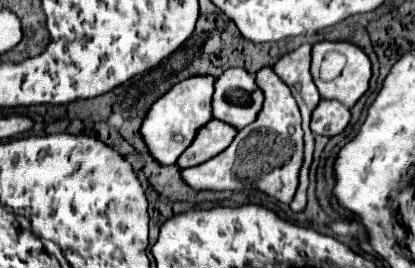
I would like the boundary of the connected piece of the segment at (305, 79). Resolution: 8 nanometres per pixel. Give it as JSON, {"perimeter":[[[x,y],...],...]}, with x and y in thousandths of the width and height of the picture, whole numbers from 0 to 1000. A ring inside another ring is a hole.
{"perimeter":[[[728,164],[723,179],[684,201],[665,239],[660,269],[699,321],[723,418],[728,418],[728,478],[747,485],[747,440],[757,403],[766,396],[771,343],[747,276],[747,224],[752,224],[752,172]]]}

